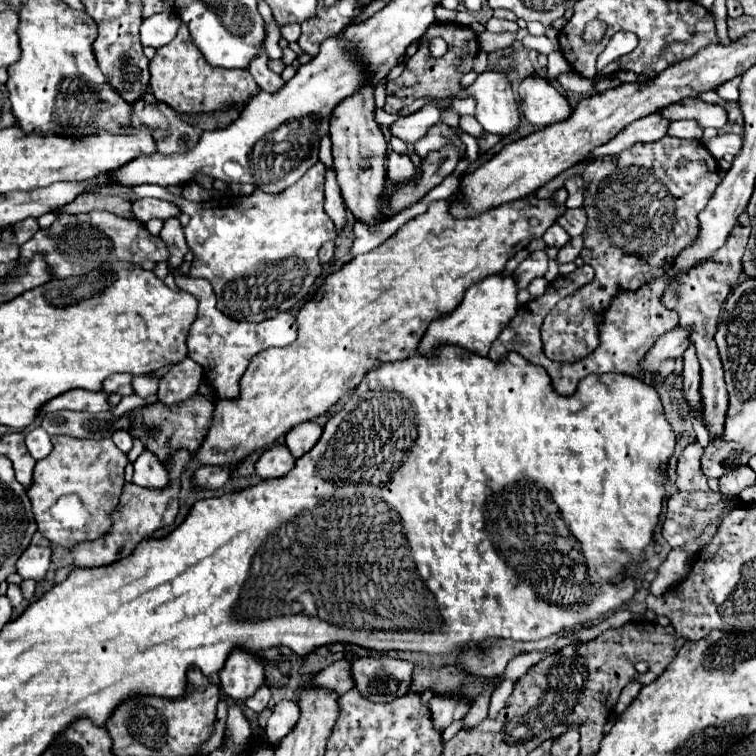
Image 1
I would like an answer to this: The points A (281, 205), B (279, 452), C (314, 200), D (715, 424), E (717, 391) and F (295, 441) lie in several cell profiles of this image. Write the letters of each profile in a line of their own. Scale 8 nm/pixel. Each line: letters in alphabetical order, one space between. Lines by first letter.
A C
B
D E
F

